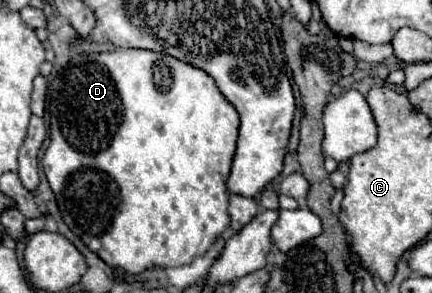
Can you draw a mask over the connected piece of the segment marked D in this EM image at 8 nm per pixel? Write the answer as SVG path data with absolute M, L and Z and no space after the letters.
M115 49L115 51L109 51L109 53L81 53L81 55L73 55L69 59L69 63L57 73L57 77L51 81L49 85L49 113L51 113L51 143L45 151L45 157L43 157L43 171L49 179L49 185L57 197L57 205L61 209L61 215L63 215L63 221L67 223L67 227L83 239L83 243L93 251L97 253L105 263L109 263L111 267L119 267L123 269L125 273L141 273L153 265L159 265L159 267L179 267L179 265L187 265L191 263L197 255L203 255L209 245L223 233L227 231L229 227L229 213L227 213L227 207L229 207L229 193L225 189L225 183L229 179L229 169L231 169L231 163L233 163L233 153L237 149L237 125L241 123L239 117L237 117L237 109L233 109L233 105L229 101L225 101L225 95L217 89L213 77L209 77L209 73L205 73L203 69L191 65L191 63L183 63L167 53L161 53L161 51L147 51L147 49Z

